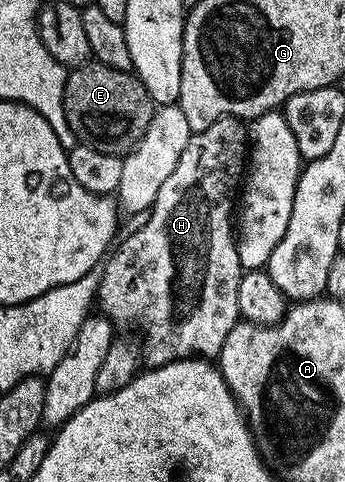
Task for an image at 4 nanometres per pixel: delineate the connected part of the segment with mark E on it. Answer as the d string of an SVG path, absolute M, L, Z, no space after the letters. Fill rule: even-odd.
M89 63L75 66L65 76L64 110L66 123L70 123L77 142L98 151L123 155L136 146L146 127L150 127L154 102L135 73Z

